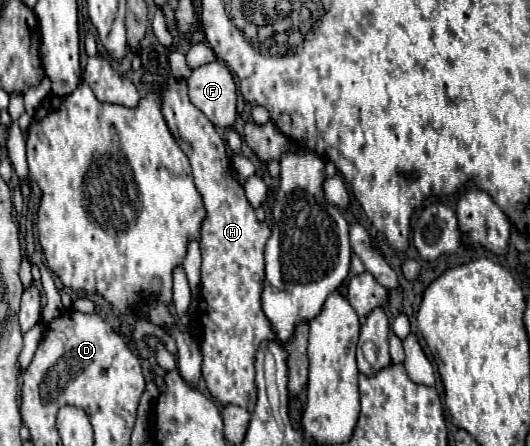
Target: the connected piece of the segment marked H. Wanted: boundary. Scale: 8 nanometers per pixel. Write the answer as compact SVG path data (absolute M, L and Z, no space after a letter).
M170 79L166 89L162 91L162 113L164 119L180 145L180 149L188 155L192 165L192 175L198 193L202 195L206 207L206 219L200 229L200 249L202 249L202 281L200 281L200 319L204 325L204 337L200 343L202 353L202 375L212 397L222 405L240 405L248 411L256 405L256 351L262 341L274 341L276 333L262 311L262 287L264 287L264 247L270 237L270 229L266 223L260 223L254 215L254 207L248 203L244 195L244 187L234 179L230 159L226 153L226 145L222 137L216 133L210 119L190 103L186 83L178 79Z

